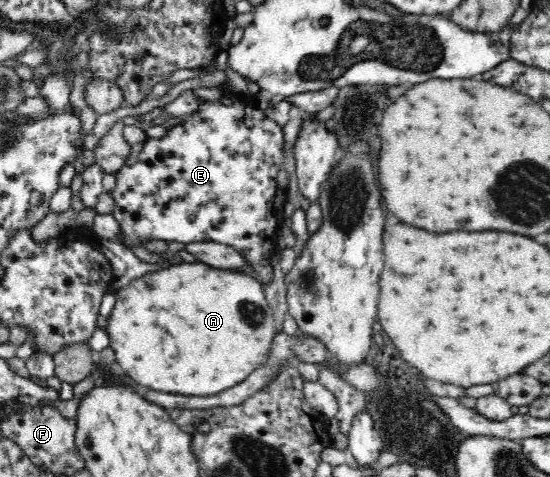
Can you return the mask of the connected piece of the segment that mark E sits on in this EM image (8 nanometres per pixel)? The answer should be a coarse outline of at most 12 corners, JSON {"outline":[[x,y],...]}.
{"outline":[[198,110],[130,146],[127,244],[218,241],[267,285],[283,128]]}

